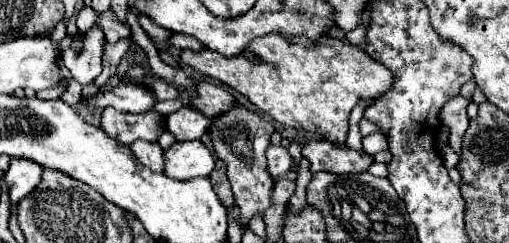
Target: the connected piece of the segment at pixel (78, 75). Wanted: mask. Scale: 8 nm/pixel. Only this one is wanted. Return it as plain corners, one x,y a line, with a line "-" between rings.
99,28
89,30
85,36
85,48
81,52
63,50
63,62
81,86
89,84
95,76
101,74
101,54
105,38

